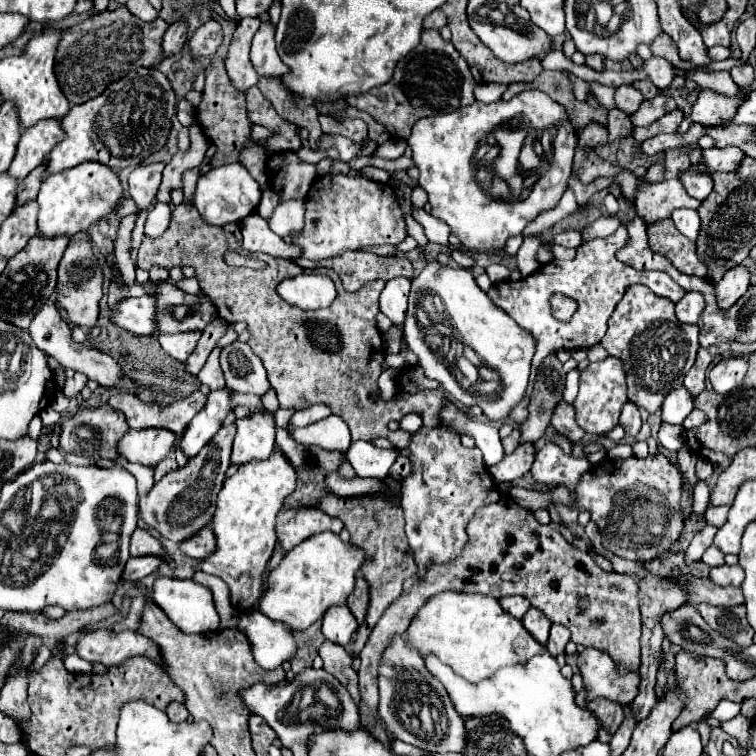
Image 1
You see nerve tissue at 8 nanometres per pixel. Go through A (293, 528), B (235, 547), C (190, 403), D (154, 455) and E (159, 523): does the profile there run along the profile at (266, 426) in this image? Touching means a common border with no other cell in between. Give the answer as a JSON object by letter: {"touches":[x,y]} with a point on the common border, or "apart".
{"A":"apart","B":{"touches":[258,459]},"C":"apart","D":"apart","E":{"touches":[233,440]}}

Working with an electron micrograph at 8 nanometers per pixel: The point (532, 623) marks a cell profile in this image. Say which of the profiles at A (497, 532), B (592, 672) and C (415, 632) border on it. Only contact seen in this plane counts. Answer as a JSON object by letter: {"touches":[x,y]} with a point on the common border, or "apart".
{"A":{"touches":[542,612]},"B":"apart","C":{"touches":[530,633]}}

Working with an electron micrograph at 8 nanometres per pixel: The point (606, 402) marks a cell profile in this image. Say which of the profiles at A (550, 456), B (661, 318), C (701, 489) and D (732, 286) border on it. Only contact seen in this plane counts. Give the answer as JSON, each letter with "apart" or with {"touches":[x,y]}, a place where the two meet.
{"A":"apart","B":{"touches":[624,374]},"C":"apart","D":"apart"}

